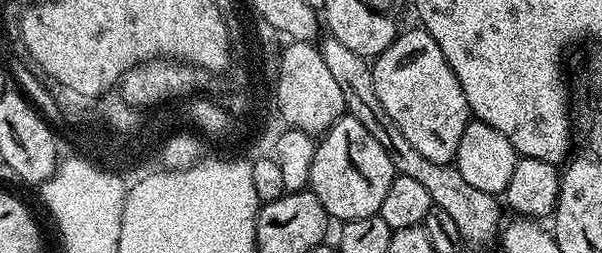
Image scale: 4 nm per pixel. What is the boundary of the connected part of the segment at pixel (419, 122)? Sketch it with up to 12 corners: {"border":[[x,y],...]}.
{"border":[[423,27],[372,65],[375,94],[423,158],[453,164],[471,113]]}

